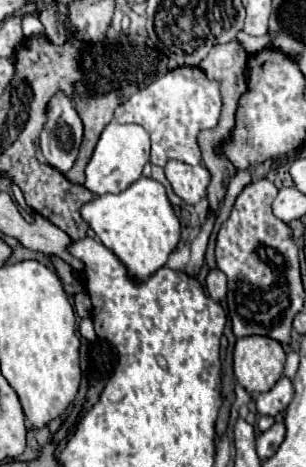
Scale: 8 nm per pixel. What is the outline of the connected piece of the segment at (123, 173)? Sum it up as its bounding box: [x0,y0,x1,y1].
[85,121,149,195]

